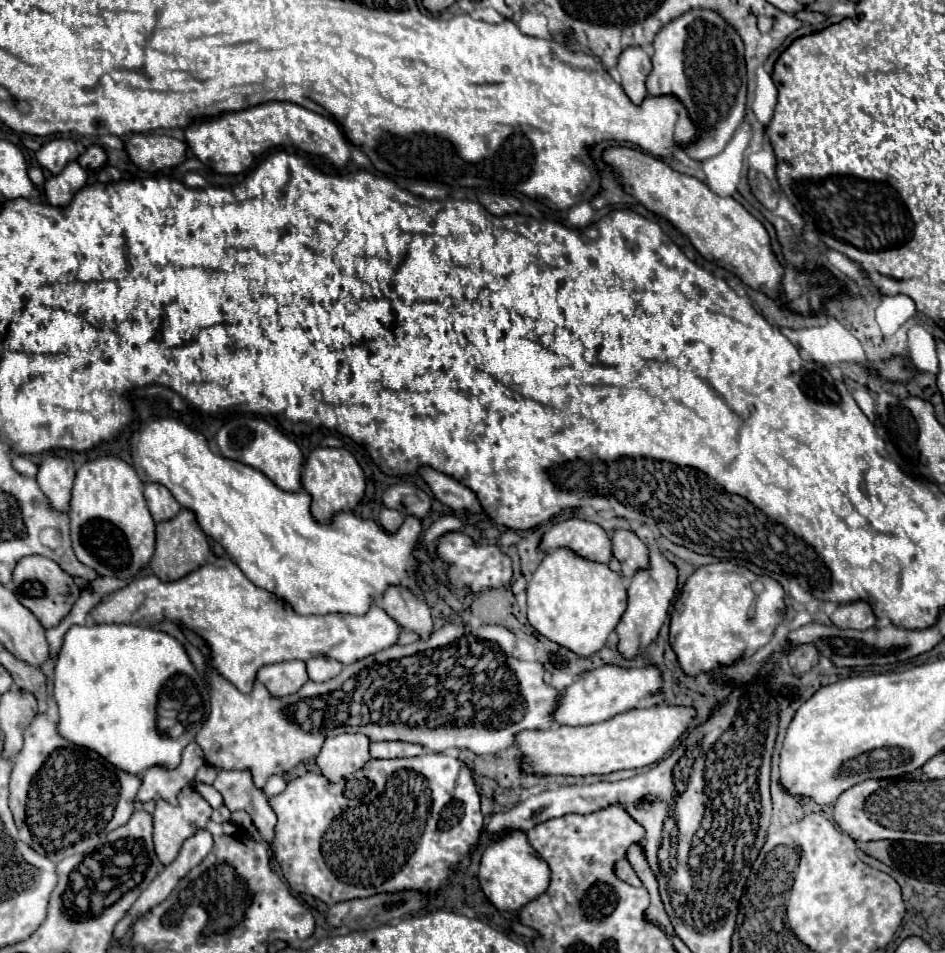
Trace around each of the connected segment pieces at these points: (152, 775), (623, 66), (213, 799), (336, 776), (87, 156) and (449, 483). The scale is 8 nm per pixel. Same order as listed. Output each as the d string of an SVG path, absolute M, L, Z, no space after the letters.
M197 742L187 744L183 750L183 758L181 764L177 768L147 768L141 774L141 788L137 794L139 802L147 802L147 800L167 800L171 804L175 804L177 792L181 788L185 788L197 774L197 770L205 764L205 756L201 752L201 748L197 746Z
M629 46L621 52L617 60L617 70L621 74L621 86L633 104L641 104L647 96L645 80L651 72L649 52L641 46Z
M197 784L195 786L195 790L213 806L213 808L219 808L221 804L223 804L223 798L221 798L221 794L213 788L213 786L209 786L209 784Z
M337 734L325 740L317 766L329 782L339 782L341 778L363 768L371 760L369 738L361 734Z
M91 146L91 148L87 148L85 154L79 156L77 162L79 162L85 170L99 170L99 168L107 162L107 154L105 154L105 150L103 150L101 146Z
M419 468L419 474L421 478L429 484L433 496L453 508L453 510L473 510L473 512L481 512L481 506L477 502L477 496L465 488L461 482L433 470L433 468Z

